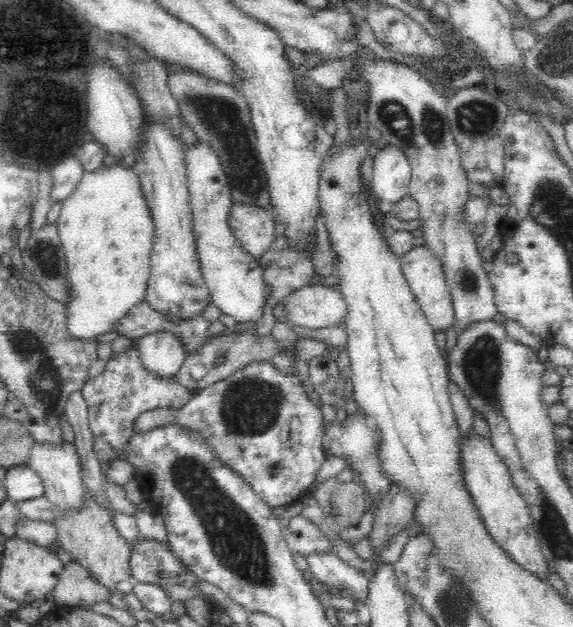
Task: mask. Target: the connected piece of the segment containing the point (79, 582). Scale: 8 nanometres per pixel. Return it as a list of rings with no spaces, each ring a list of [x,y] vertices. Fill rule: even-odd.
[[[71,559],[63,567],[49,598],[60,605],[87,606],[91,603],[103,603],[111,595],[111,590],[96,581],[89,569],[82,567],[77,559]]]

